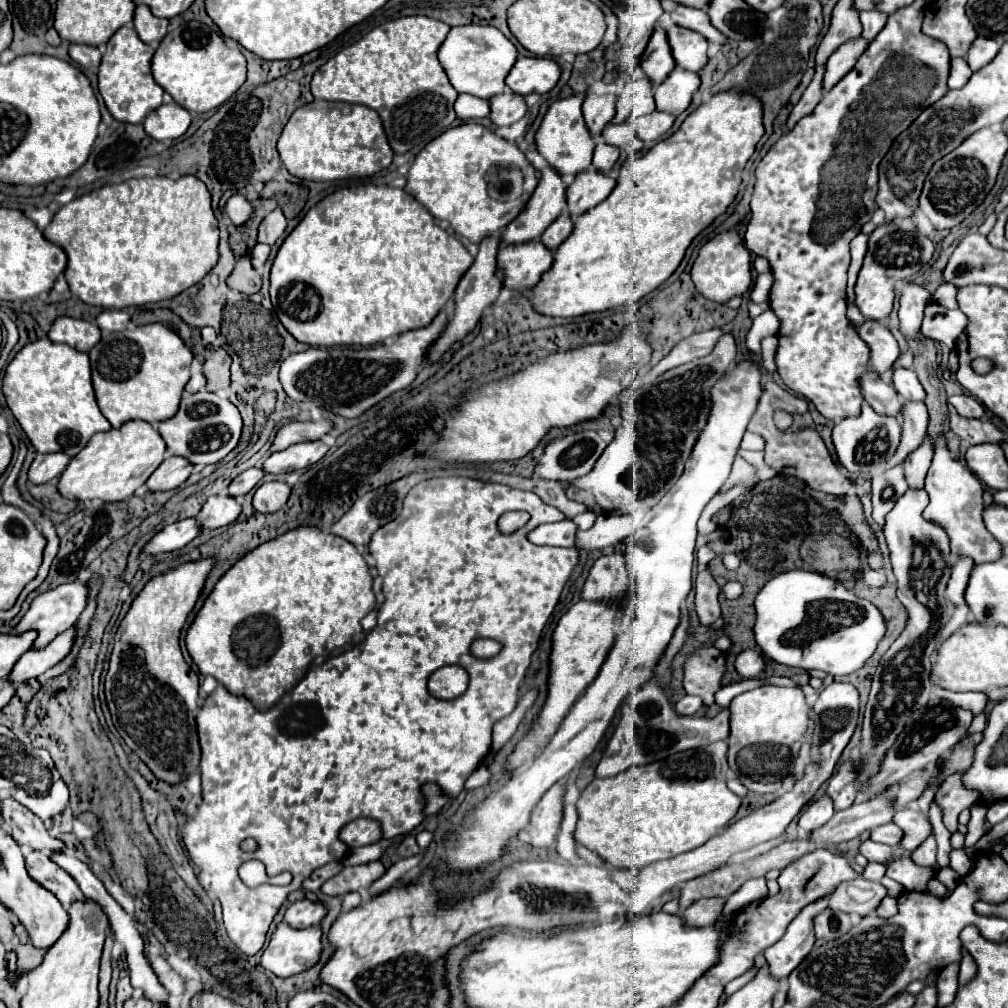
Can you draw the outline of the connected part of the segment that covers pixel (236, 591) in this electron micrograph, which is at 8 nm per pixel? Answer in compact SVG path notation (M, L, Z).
M297 527L285 535L279 535L259 547L255 547L251 553L247 553L243 559L239 559L215 585L215 589L211 591L211 595L205 599L201 611L197 613L195 621L191 623L187 635L185 635L185 647L193 659L193 663L199 667L199 671L203 675L211 675L215 677L221 685L227 687L229 693L233 695L243 695L247 699L253 701L255 707L259 709L269 709L271 705L275 705L285 693L289 693L307 673L311 661L319 655L329 655L335 647L341 647L345 643L349 643L353 639L353 635L361 633L361 619L375 607L375 595L373 595L373 579L367 573L369 567L365 563L365 559L361 557L361 553L357 551L355 545L351 545L349 541L333 535L333 533L323 533L317 527Z

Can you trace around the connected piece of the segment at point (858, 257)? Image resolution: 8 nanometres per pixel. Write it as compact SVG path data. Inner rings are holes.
M859 233L859 235L850 242L851 263L848 270L846 288L847 303L849 304L855 303L854 287L857 281L859 269L861 269L863 265L865 253L867 253L867 239L869 239L869 237L867 237L865 233Z

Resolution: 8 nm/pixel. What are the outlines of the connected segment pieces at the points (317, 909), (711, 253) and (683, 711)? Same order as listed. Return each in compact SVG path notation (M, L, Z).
M301 899L289 905L285 911L285 923L293 929L305 929L317 925L325 917L325 907L321 903L313 903L309 899Z
M729 229L729 231L721 231L719 235L715 235L713 239L709 239L701 249L699 255L693 263L691 269L691 277L693 283L697 287L697 291L717 303L727 303L731 297L735 295L743 295L749 291L749 287L753 285L751 279L751 253L743 247L743 241L739 237L737 229Z
M687 695L687 697L683 697L681 701L675 703L675 711L677 711L679 715L695 715L695 713L699 711L701 705L703 705L703 703L701 703L699 697L691 697L691 695Z

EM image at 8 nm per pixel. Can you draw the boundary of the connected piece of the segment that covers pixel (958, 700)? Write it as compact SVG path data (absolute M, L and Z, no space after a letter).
M937 687L936 693L941 699L947 699L957 707L961 705L963 709L971 711L973 715L981 715L985 705L987 705L987 695L985 693L951 693L951 691L939 689L939 687Z

